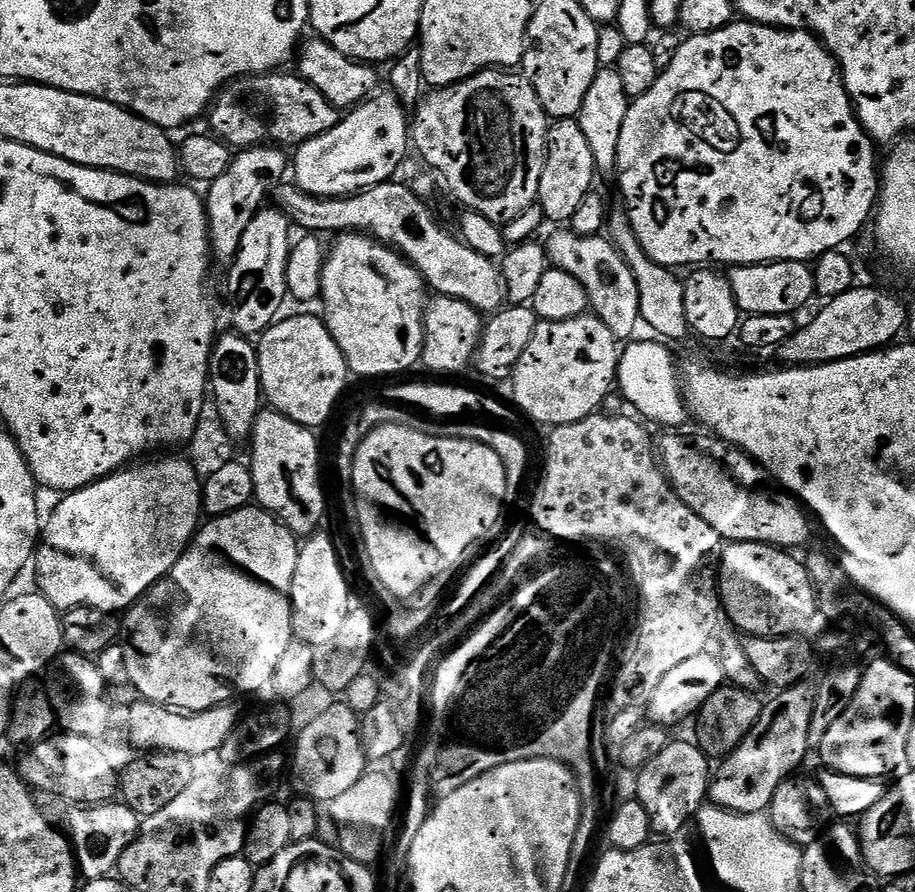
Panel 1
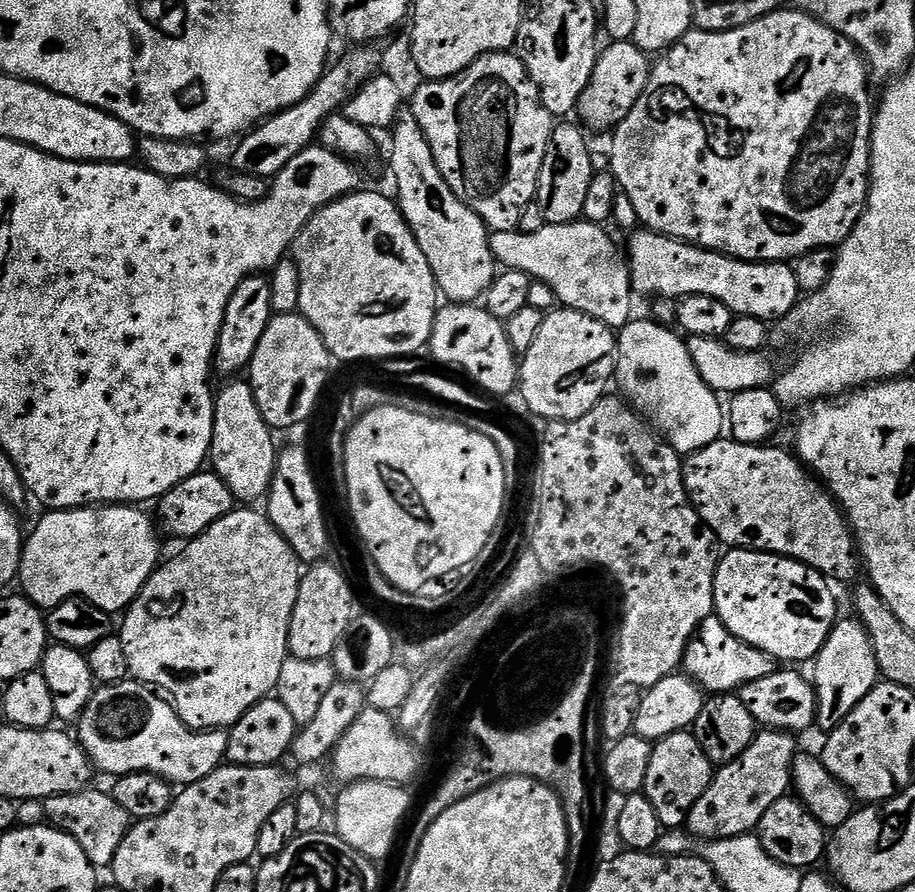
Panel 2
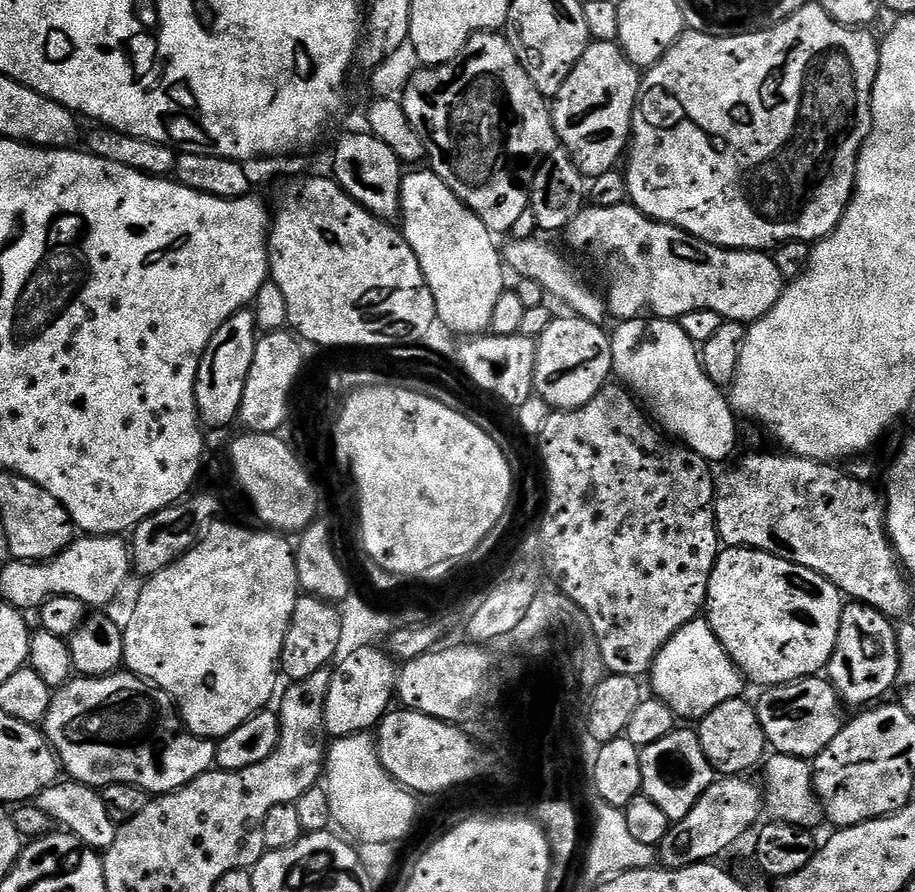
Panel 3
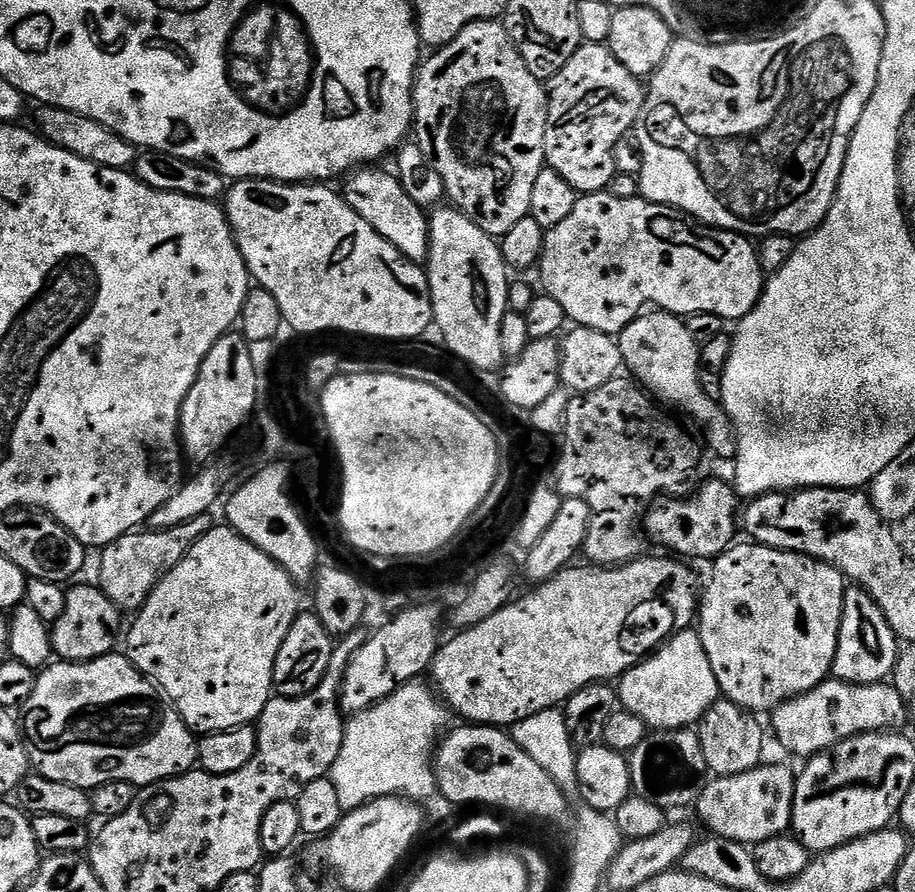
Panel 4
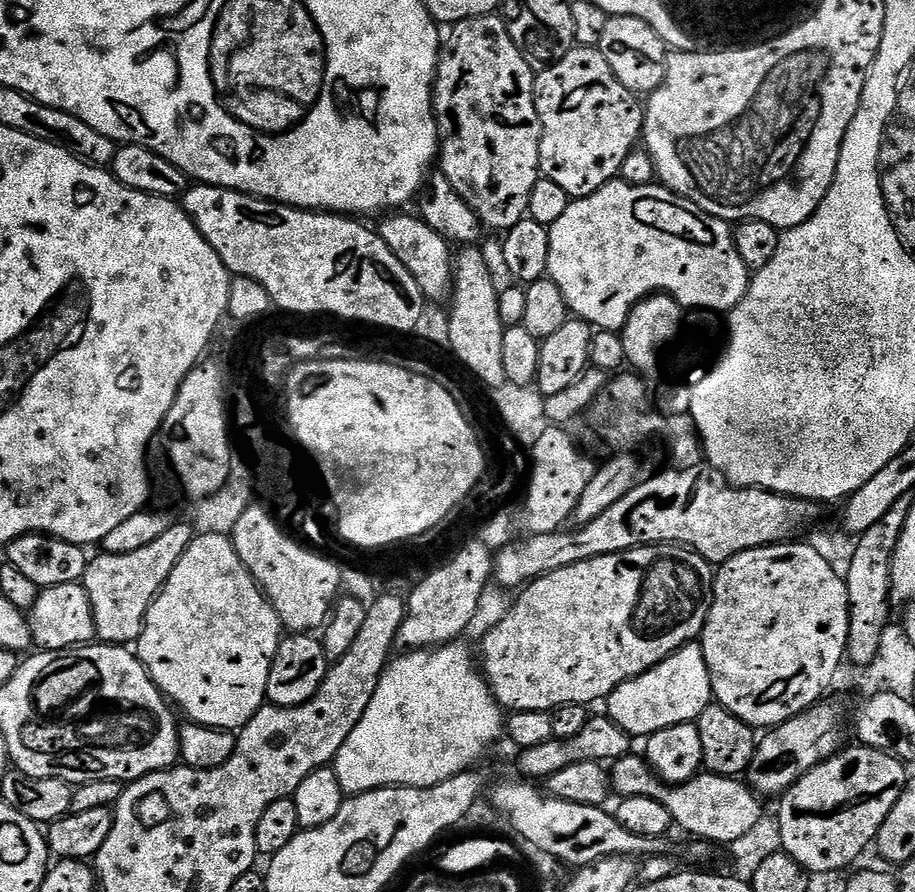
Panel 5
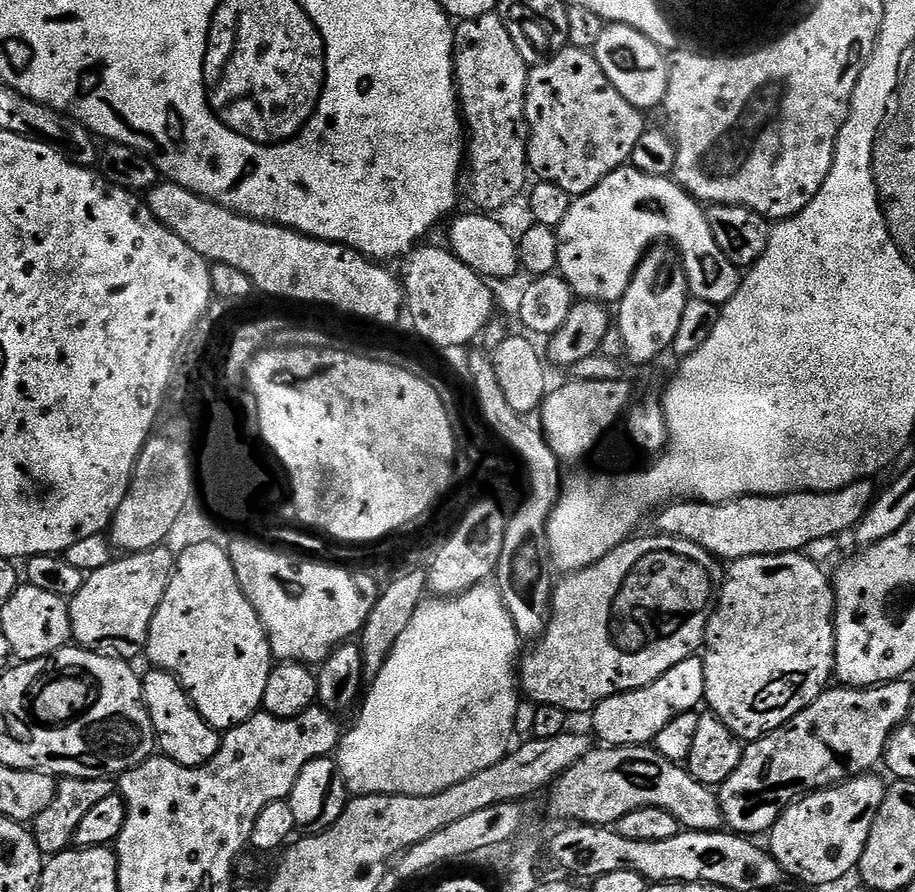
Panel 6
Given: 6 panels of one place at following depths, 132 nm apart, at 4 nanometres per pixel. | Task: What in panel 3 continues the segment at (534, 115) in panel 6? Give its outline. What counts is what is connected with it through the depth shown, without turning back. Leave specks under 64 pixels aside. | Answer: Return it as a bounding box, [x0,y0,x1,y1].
[551,40,641,178]

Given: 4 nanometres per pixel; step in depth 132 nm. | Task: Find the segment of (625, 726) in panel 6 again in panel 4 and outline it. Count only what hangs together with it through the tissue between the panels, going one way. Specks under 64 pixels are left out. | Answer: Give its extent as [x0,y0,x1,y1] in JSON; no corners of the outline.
[618,630,722,730]

